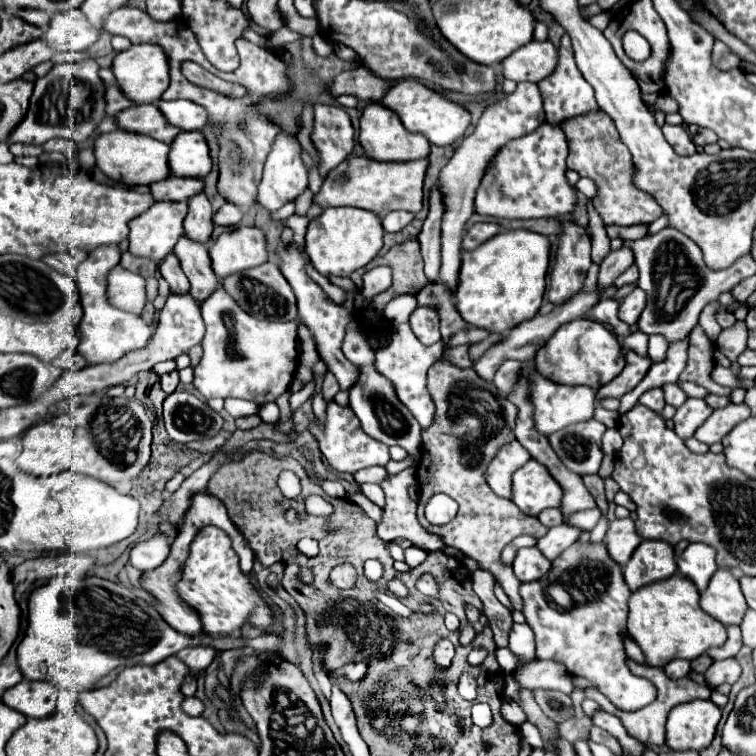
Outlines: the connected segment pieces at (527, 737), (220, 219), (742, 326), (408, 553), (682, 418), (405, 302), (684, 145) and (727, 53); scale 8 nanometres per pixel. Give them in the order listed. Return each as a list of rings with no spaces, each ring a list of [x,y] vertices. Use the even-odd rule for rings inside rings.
[[[524,722],[524,724],[520,726],[520,734],[522,734],[522,740],[528,742],[532,748],[542,748],[542,746],[544,746],[538,728],[536,728],[532,722]]]
[[[226,202],[226,204],[214,214],[212,222],[214,222],[214,226],[238,226],[240,220],[242,220],[242,216],[244,216],[244,212],[242,212],[238,206]]]
[[[736,322],[734,326],[730,328],[724,328],[718,336],[718,348],[720,352],[736,362],[736,358],[740,356],[742,350],[746,350],[746,340],[748,340],[748,326],[746,322]]]
[[[410,546],[410,548],[406,548],[406,550],[404,550],[404,562],[406,562],[410,568],[414,568],[414,566],[422,564],[422,562],[424,562],[424,558],[426,558],[426,552],[424,552],[422,548]]]
[[[688,398],[674,414],[674,430],[680,438],[688,438],[710,414],[712,408],[704,398]]]
[[[406,292],[406,294],[398,294],[394,296],[386,306],[384,306],[384,316],[396,326],[396,324],[402,324],[408,320],[410,312],[418,306],[416,302],[416,296],[412,292]]]
[[[664,124],[664,136],[668,140],[668,144],[682,156],[688,156],[688,154],[694,154],[696,152],[696,146],[694,142],[690,140],[690,134],[684,130],[684,126],[668,126]]]
[[[720,40],[714,42],[714,50],[712,50],[712,64],[718,66],[720,70],[732,70],[740,66],[740,58]]]

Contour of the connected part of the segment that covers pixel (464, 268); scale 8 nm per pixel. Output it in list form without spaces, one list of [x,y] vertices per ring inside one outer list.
[[[528,230],[500,232],[476,250],[462,252],[458,288],[454,292],[462,320],[486,332],[506,334],[514,326],[534,318],[544,296],[548,252],[548,238]]]

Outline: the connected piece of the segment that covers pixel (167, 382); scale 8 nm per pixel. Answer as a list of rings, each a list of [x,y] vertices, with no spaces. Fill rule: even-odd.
[[[174,370],[174,372],[168,372],[168,374],[164,374],[164,376],[160,376],[160,384],[162,384],[162,390],[166,392],[166,394],[172,394],[174,390],[176,390],[176,386],[178,386],[178,370]]]

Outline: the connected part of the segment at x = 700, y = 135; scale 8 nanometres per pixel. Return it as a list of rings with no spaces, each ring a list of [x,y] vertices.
[[[690,124],[690,126],[688,126],[688,132],[692,134],[692,140],[694,140],[696,144],[700,144],[700,146],[710,144],[710,142],[718,142],[718,136],[714,136],[714,132],[710,132],[708,128],[700,128],[700,126],[696,126],[696,124]]]

